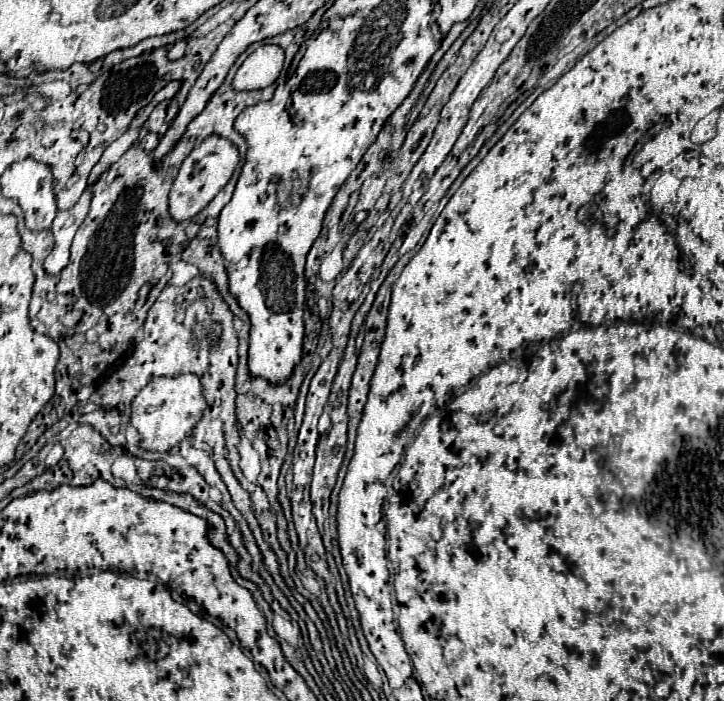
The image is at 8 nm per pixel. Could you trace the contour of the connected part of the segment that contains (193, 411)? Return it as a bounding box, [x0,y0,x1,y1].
[130,375,206,451]

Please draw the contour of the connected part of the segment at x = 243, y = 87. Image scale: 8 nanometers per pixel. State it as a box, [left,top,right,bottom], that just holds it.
[232,45,284,91]

